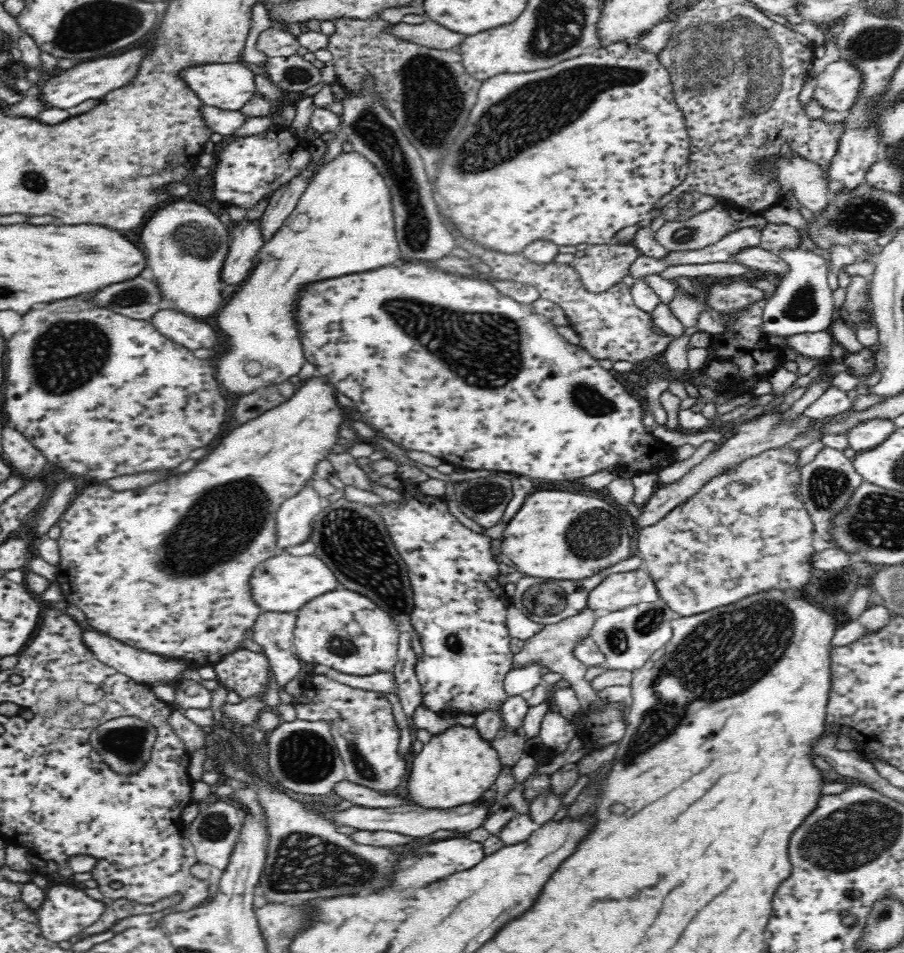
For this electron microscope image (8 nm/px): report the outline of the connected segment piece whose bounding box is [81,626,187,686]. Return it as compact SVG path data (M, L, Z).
M84 626L81 635L84 645L94 653L96 659L103 662L105 665L111 666L118 672L129 676L137 683L147 686L153 686L162 682L175 683L181 672L187 667L184 661L164 660L161 655L152 654L150 652L140 650L135 646L124 644L123 642L120 642L96 629Z

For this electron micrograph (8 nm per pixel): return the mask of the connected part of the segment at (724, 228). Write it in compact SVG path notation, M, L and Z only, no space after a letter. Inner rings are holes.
M717 202L712 208L708 208L704 212L698 212L694 216L690 216L688 220L665 221L655 232L655 238L669 252L694 251L716 245L721 238L741 228L750 226L764 228L766 225L766 219L762 215L751 214L746 220L736 220L731 217L729 208L726 205Z

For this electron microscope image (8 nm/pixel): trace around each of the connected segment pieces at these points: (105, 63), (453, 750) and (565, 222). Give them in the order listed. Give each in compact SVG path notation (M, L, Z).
M136 48L126 54L115 55L114 57L92 59L82 61L69 69L58 70L50 79L44 82L41 87L41 99L45 102L47 109L68 110L74 105L85 100L102 100L103 96L122 88L132 82L132 78L138 74L143 58L149 53L148 48Z
M476 726L448 727L442 733L432 736L431 740L424 745L423 750L414 758L410 778L408 778L408 792L410 793L408 798L415 800L424 808L444 809L470 804L494 788L501 766L500 755L496 748L484 739L484 735L480 735Z
M636 42L620 43L616 45L610 45L606 47L598 47L593 50L581 54L580 56L559 62L554 66L544 68L542 70L535 70L534 72L527 73L504 73L497 74L496 76L486 79L480 87L478 93L478 100L472 107L470 116L468 117L467 125L464 126L459 137L456 138L455 143L445 152L444 158L439 164L439 173L436 177L436 186L434 186L434 198L437 202L437 209L444 217L450 218L455 222L455 226L459 228L459 232L464 236L471 238L472 241L480 244L482 247L486 247L492 251L498 251L498 253L515 254L521 253L523 248L528 244L535 242L536 240L550 240L554 245L560 246L575 246L578 244L587 244L590 246L611 244L615 242L616 234L620 232L626 226L637 225L638 222L644 220L646 217L652 218L655 214L654 202L659 198L662 198L665 194L668 194L671 190L674 190L682 181L686 178L689 171L689 132L687 131L687 124L682 110L678 106L674 96L674 89L671 81L671 71L667 69L663 62L660 62L659 52L648 52L642 47L638 46Z

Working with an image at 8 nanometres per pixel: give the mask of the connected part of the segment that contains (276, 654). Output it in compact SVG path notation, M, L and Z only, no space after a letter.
M262 611L258 614L256 622L252 626L253 640L259 644L269 658L271 670L273 670L280 691L290 691L292 686L300 681L300 659L292 652L293 632L297 621L297 611L281 613L274 611Z

